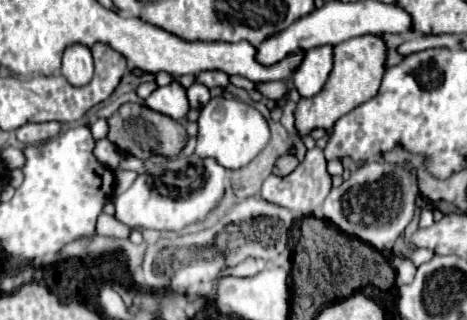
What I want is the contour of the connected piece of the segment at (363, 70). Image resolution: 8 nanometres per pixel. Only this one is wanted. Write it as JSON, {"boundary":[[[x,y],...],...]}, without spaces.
{"boundary":[[[374,34],[354,36],[346,42],[336,44],[334,46],[334,64],[332,64],[332,70],[328,74],[328,80],[326,80],[324,88],[316,96],[298,102],[298,108],[296,108],[298,134],[304,136],[312,128],[330,130],[330,126],[340,116],[348,114],[356,106],[360,106],[360,104],[368,102],[370,98],[374,98],[374,94],[378,92],[380,80],[384,76],[384,70],[386,70],[384,68],[386,54],[388,54],[388,48],[386,48],[382,36],[374,36]]]}

